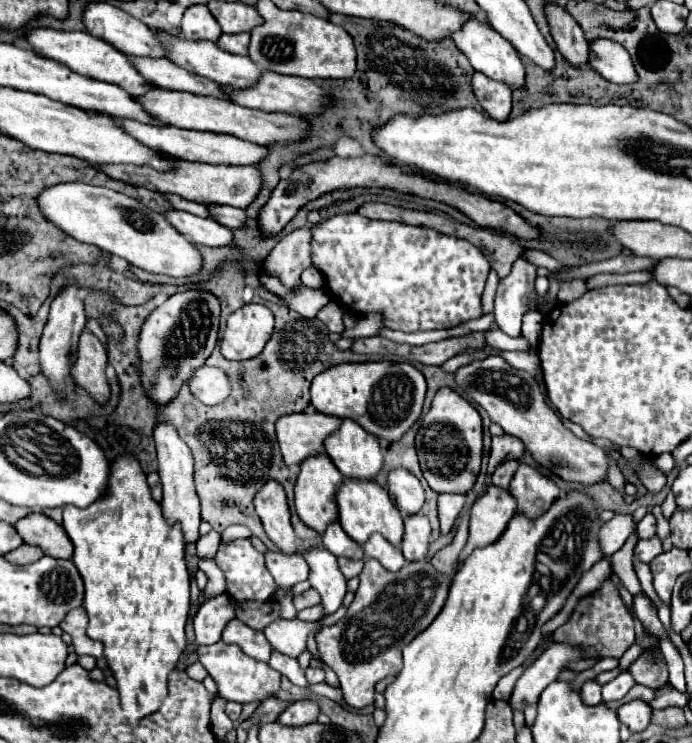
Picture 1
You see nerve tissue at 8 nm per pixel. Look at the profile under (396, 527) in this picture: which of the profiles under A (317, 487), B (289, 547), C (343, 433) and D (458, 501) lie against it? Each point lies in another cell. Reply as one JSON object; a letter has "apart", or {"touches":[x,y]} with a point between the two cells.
{"A":{"touches":[336,501]},"B":"apart","C":{"touches":[360,479]},"D":"apart"}

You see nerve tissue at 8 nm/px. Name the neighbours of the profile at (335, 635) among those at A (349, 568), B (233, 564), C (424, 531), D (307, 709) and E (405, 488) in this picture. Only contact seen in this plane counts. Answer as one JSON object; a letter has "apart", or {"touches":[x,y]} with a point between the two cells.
{"A":{"touches":[362,568]},"B":"apart","C":{"touches":[417,560]},"D":"apart","E":"apart"}

